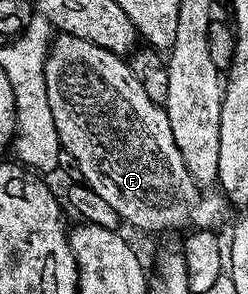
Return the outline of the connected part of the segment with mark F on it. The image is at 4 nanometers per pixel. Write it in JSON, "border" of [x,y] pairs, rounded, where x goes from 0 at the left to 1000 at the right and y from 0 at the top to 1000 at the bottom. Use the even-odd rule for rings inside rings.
{"border":[[[230,112],[194,163],[177,255],[185,340],[202,340],[202,381],[218,381],[250,507],[315,544],[339,619],[427,680],[488,748],[565,782],[867,772],[883,694],[806,663],[810,636],[766,599],[734,517],[718,517],[718,490],[702,490],[677,384],[589,327],[589,299],[556,286],[540,245],[488,187],[395,163],[395,150],[363,150],[363,136]]]}

